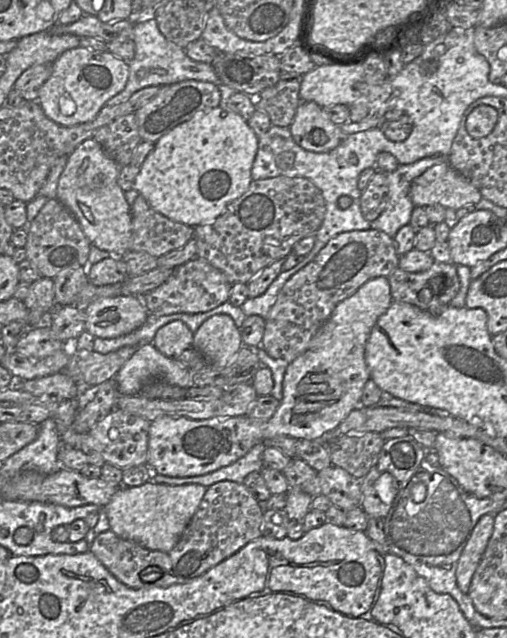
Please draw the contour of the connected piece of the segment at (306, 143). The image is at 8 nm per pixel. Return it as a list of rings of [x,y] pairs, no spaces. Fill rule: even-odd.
[[[301,101],[289,126],[294,141],[313,152],[328,152],[347,136],[314,101]]]

